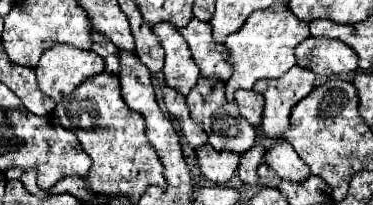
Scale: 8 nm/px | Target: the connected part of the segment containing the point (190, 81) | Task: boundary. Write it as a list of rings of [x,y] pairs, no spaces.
[[[163,22],[153,28],[155,36],[159,38],[161,46],[165,48],[165,84],[183,96],[189,94],[189,90],[197,84],[199,68],[191,58],[191,50],[187,48],[185,38],[177,32],[175,26]]]

